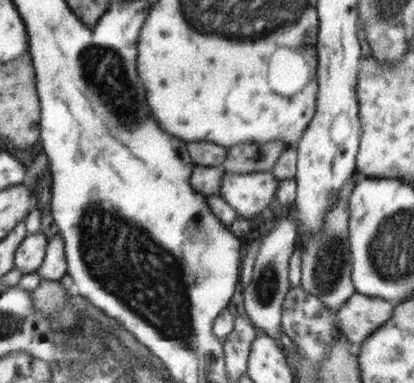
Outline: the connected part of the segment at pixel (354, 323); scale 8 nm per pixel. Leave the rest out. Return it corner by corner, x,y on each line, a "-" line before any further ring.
353,292
335,312
338,332
358,347
390,319
394,308
395,304
390,301

